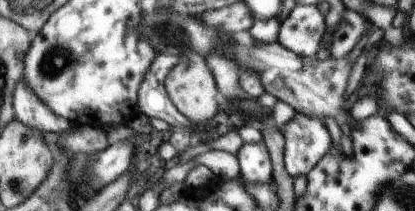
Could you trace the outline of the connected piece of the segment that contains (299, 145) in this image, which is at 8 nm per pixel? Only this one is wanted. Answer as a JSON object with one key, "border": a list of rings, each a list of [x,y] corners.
{"border":[[[298,111],[282,127],[282,132],[285,139],[284,167],[292,179],[307,175],[332,147],[326,123]]]}

